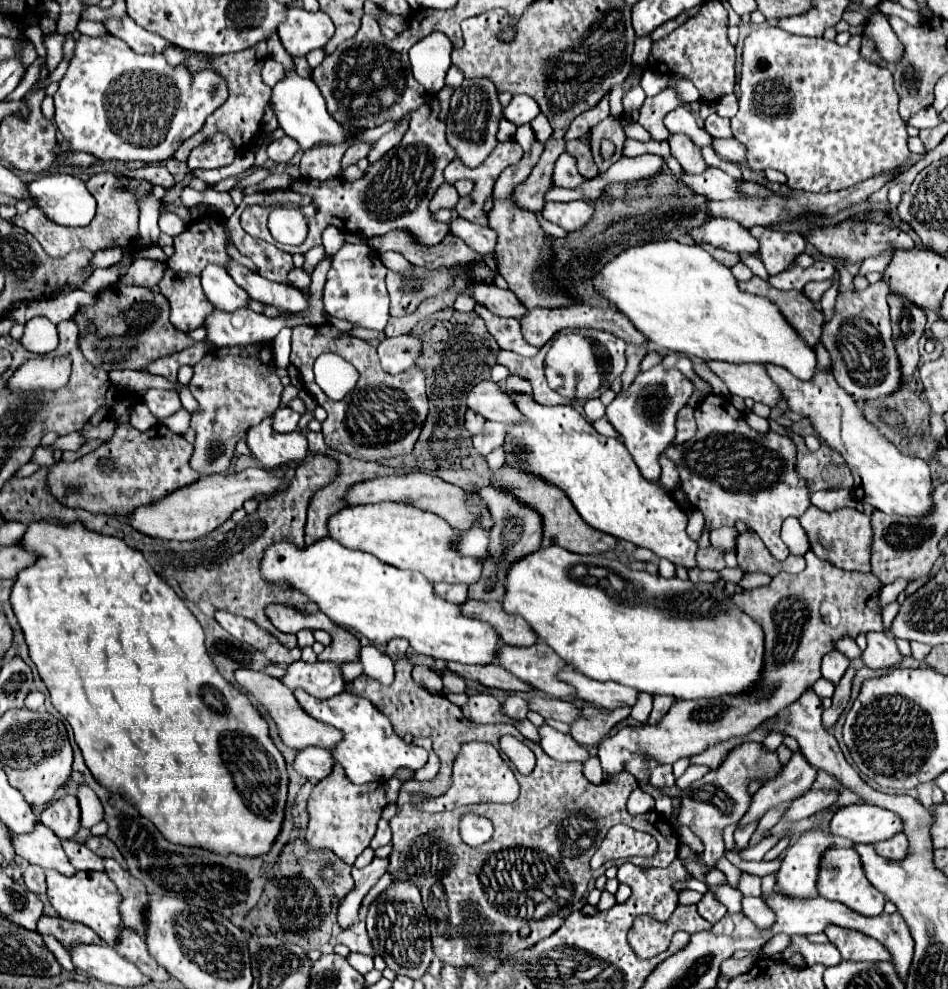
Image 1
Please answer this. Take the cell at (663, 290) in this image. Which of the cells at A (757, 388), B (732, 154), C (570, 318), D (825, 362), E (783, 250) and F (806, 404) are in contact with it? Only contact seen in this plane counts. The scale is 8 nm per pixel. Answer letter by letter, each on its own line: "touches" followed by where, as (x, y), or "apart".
A: touches (733, 362)
B: apart
C: touches (629, 321)
D: touches (816, 358)
E: apart
F: touches (789, 371)

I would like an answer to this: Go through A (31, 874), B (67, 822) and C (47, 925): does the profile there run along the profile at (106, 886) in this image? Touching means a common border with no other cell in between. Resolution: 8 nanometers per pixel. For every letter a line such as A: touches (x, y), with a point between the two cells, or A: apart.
A: touches (45, 881)
B: apart
C: touches (83, 924)

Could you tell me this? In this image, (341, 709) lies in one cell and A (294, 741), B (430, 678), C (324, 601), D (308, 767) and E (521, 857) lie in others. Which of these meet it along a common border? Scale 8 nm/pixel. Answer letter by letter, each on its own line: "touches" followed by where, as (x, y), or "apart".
A: touches (317, 719)
B: apart
C: apart
D: touches (331, 756)
E: touches (379, 710)

